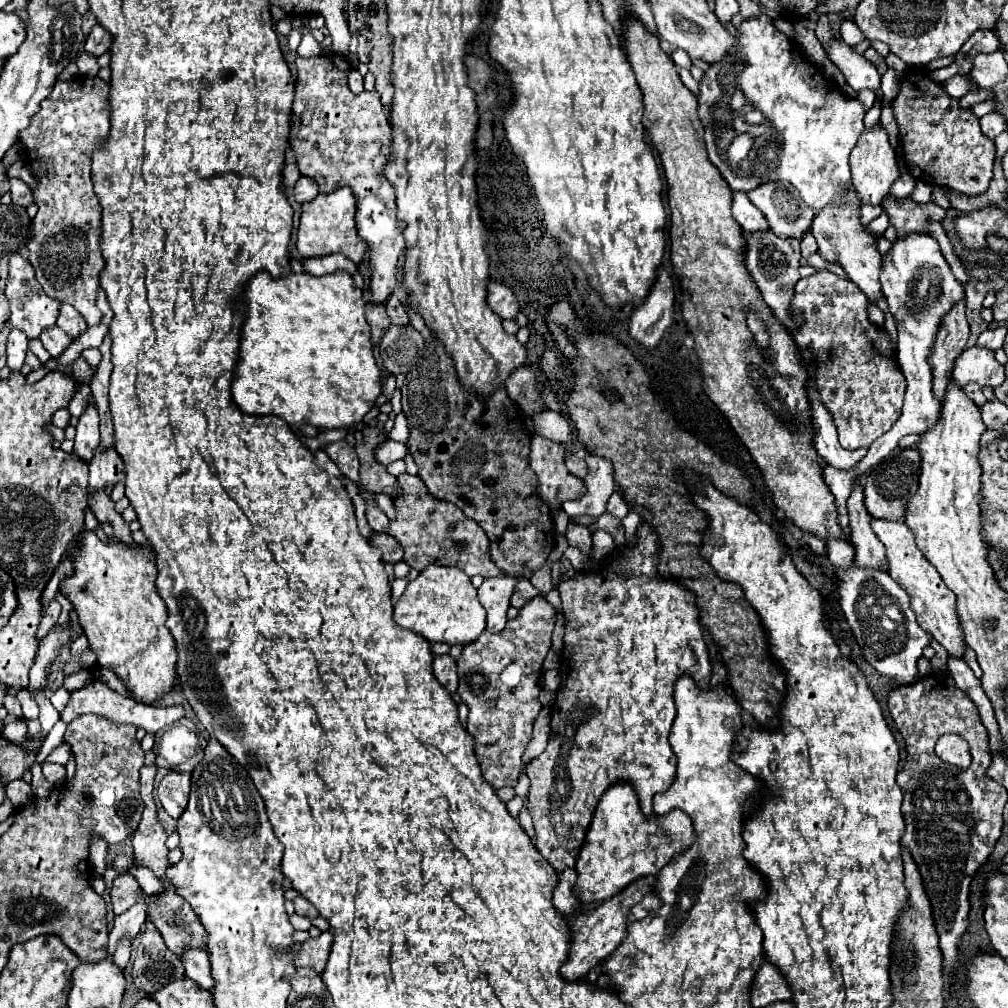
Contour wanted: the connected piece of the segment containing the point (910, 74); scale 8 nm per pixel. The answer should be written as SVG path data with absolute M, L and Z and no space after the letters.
M910 68L900 78L900 94L894 98L892 108L900 128L906 166L916 180L966 196L988 190L994 166L994 142L982 134L978 118L970 110L960 110L958 100L950 98L942 84L928 80L920 68Z

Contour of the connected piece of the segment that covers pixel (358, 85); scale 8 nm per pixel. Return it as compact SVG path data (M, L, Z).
M350 70L350 74L348 74L348 88L350 88L350 92L354 92L354 94L360 94L364 88L362 88L362 74L358 72L358 70Z

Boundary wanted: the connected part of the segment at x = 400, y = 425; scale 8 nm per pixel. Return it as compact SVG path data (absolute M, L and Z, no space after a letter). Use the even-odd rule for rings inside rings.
M400 412L400 414L396 414L396 420L394 420L394 428L390 432L390 438L398 440L398 442L406 442L408 440L408 434L410 434L408 420L406 420L404 412Z

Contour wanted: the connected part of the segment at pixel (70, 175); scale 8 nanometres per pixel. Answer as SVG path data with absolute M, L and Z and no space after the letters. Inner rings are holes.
M74 78L68 82L58 80L56 88L48 98L42 100L40 112L32 118L26 132L20 132L20 142L24 146L24 160L38 180L34 188L34 202L38 204L38 214L32 220L32 240L28 242L30 264L36 270L36 280L48 292L48 296L72 304L86 320L88 326L100 324L102 312L96 308L96 292L100 288L98 274L104 268L104 258L100 252L100 220L102 206L92 188L92 154L94 148L110 134L110 84L100 78Z

